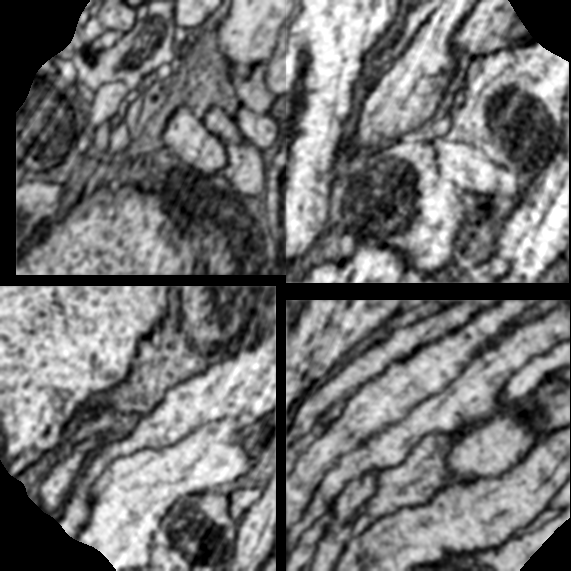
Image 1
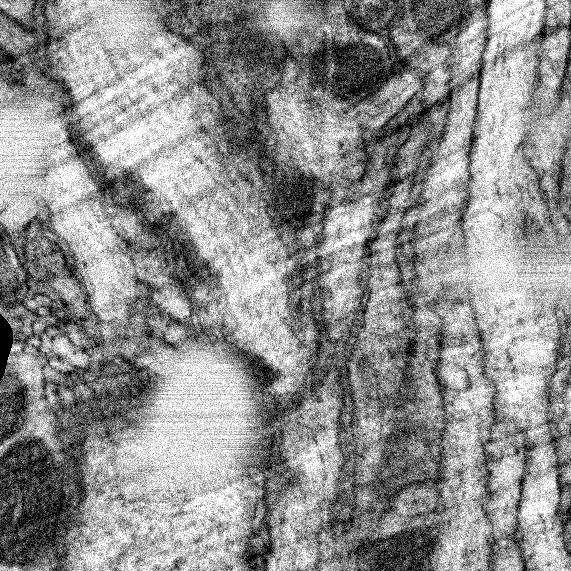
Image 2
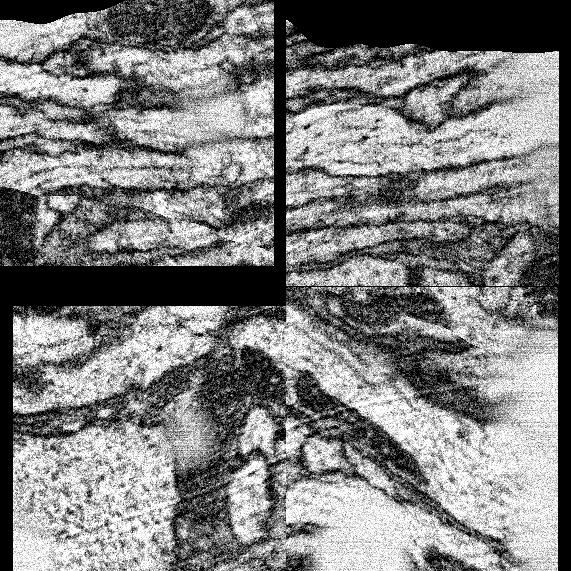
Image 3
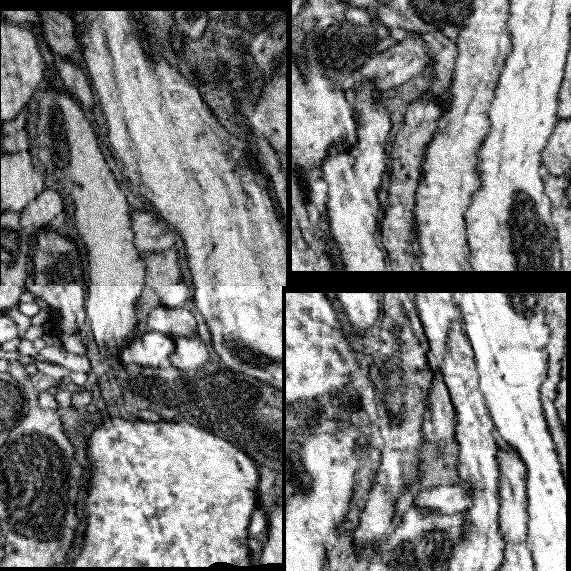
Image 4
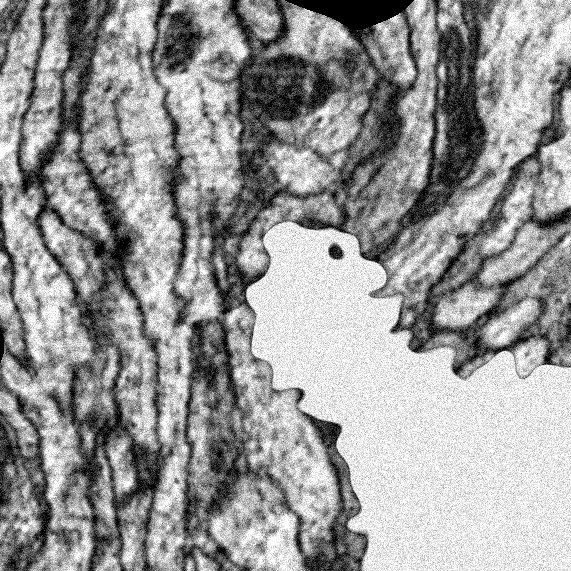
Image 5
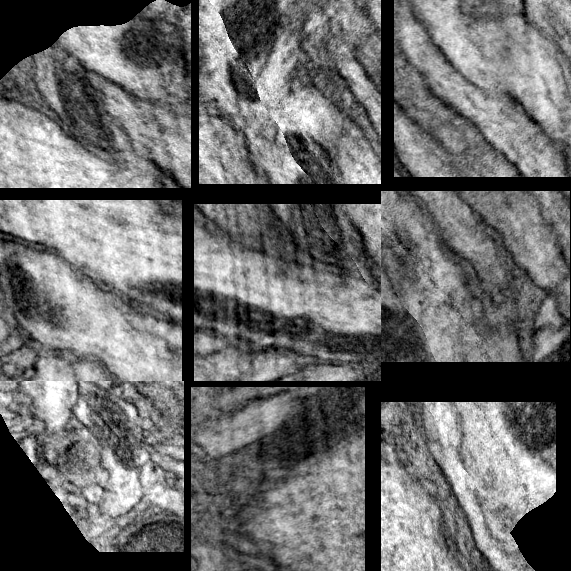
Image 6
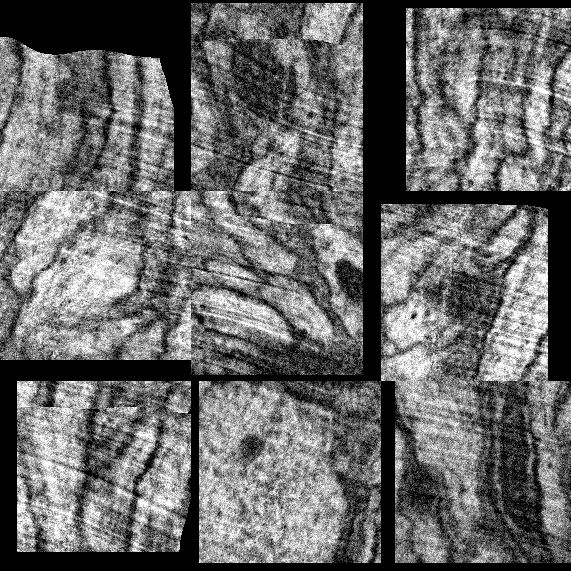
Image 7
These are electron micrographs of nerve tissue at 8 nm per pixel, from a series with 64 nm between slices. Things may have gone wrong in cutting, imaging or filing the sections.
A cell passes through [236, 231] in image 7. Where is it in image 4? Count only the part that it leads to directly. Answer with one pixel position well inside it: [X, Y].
[163, 273]

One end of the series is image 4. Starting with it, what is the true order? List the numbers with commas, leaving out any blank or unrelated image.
4, 2, 3, 6, 1, 5, 7

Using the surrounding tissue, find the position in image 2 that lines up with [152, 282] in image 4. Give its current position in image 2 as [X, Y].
[155, 282]

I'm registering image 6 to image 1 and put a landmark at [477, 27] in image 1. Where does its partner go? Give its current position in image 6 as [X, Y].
[156, 101]

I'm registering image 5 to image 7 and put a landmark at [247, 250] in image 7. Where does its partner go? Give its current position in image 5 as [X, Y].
[517, 278]

